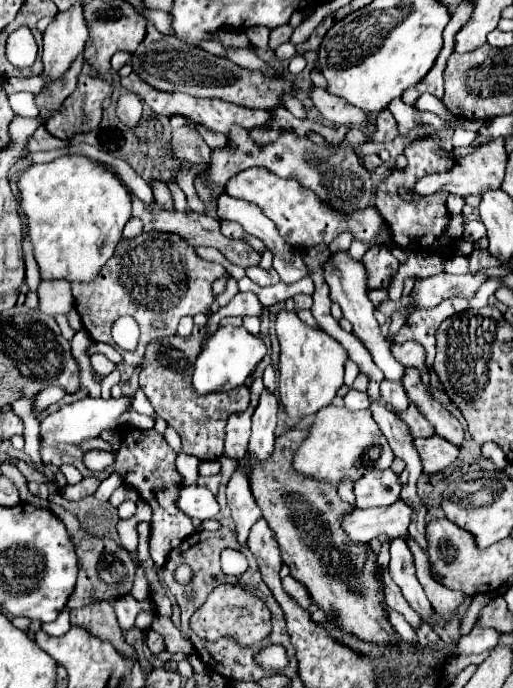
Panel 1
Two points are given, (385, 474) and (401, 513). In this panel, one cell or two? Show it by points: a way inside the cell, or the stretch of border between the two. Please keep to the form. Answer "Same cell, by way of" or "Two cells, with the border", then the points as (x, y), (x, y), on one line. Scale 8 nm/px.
Two cells, with the border (354, 508), (370, 509), (388, 507), (393, 505), (393, 503), (396, 503), (400, 498)

